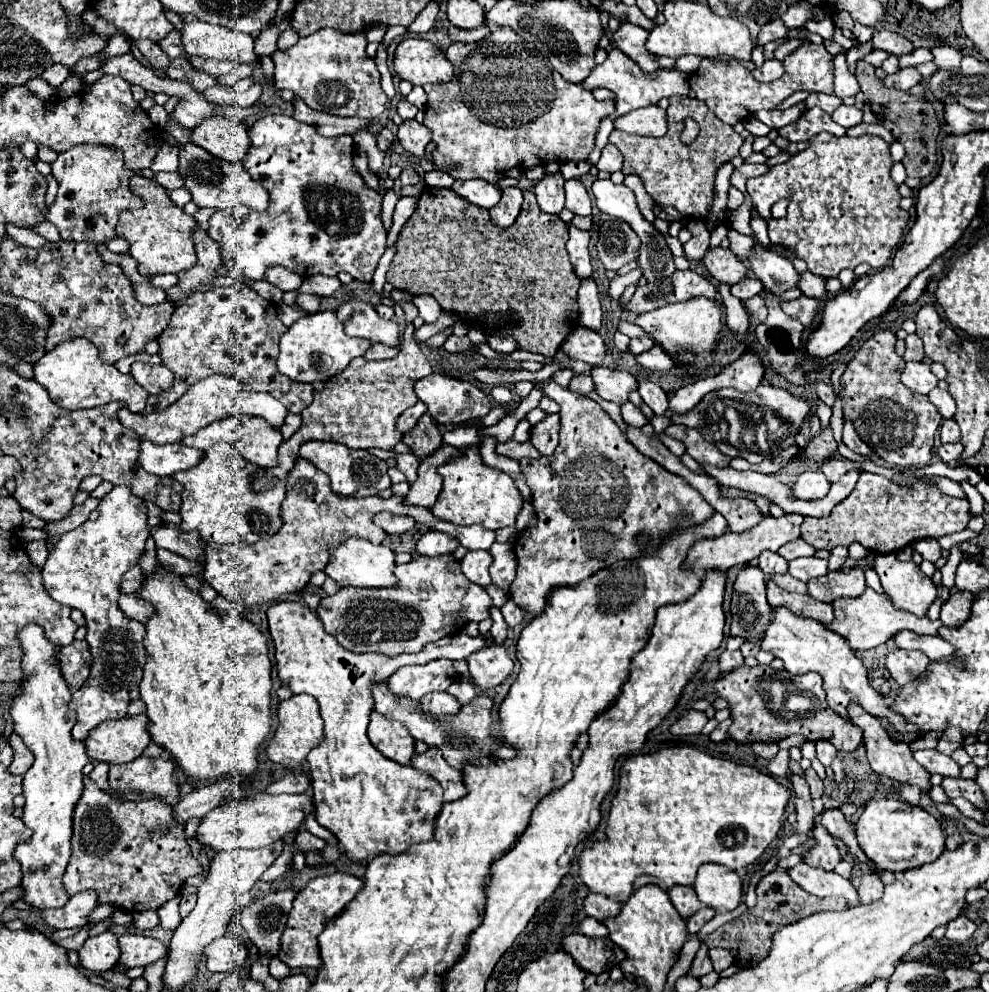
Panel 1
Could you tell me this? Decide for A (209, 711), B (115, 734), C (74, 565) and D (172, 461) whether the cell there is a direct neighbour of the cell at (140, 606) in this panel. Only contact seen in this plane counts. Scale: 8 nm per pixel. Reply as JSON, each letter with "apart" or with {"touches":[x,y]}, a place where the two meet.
{"A":{"touches":[150,603]},"B":"apart","C":{"touches":[127,614]},"D":"apart"}

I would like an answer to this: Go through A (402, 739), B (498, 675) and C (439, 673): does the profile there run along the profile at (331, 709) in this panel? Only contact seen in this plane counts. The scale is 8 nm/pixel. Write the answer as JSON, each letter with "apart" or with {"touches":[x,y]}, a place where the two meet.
{"A":{"touches":[376,747]},"B":{"touches":[476,651]},"C":{"touches":[417,664]}}

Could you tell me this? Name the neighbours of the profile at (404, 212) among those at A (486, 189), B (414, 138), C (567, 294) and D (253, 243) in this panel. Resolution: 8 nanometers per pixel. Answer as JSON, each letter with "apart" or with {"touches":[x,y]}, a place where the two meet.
{"A":"apart","B":"apart","C":{"touches":[406,221]},"D":{"touches":[386,238]}}

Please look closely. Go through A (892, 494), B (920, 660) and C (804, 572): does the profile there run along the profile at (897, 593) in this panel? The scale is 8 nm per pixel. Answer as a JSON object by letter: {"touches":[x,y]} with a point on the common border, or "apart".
{"A":{"touches":[886,553]},"B":"apart","C":"apart"}

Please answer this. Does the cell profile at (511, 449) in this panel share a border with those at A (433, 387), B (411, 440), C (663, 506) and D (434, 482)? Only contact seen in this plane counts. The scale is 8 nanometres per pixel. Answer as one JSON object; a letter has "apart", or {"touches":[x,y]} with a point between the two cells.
{"A":"apart","B":"apart","C":{"touches":[530,458]},"D":"apart"}

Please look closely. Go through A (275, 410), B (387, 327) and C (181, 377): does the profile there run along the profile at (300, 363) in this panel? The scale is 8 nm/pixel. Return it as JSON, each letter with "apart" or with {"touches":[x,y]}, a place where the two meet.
{"A":"apart","B":{"touches":[346,332]},"C":{"touches":[284,374]}}

